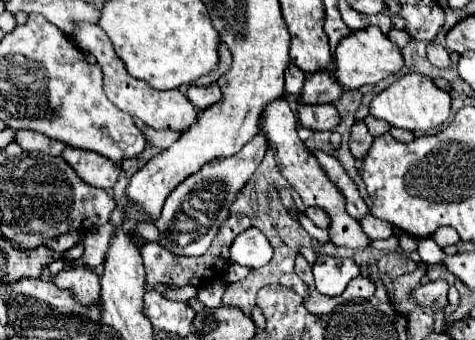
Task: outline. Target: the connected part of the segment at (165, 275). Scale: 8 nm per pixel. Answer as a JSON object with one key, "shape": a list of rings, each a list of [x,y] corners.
{"shape":[[[219,229],[217,237],[213,239],[213,245],[209,247],[209,251],[201,257],[177,257],[173,253],[169,253],[167,249],[161,249],[161,245],[158,242],[148,242],[141,247],[141,257],[143,257],[143,263],[145,263],[145,271],[147,271],[147,289],[153,289],[157,283],[163,283],[163,285],[201,285],[201,283],[207,283],[207,281],[217,281],[225,275],[227,271],[227,265],[229,265],[229,249],[231,249],[231,243],[233,239],[243,233],[245,229]]]}

